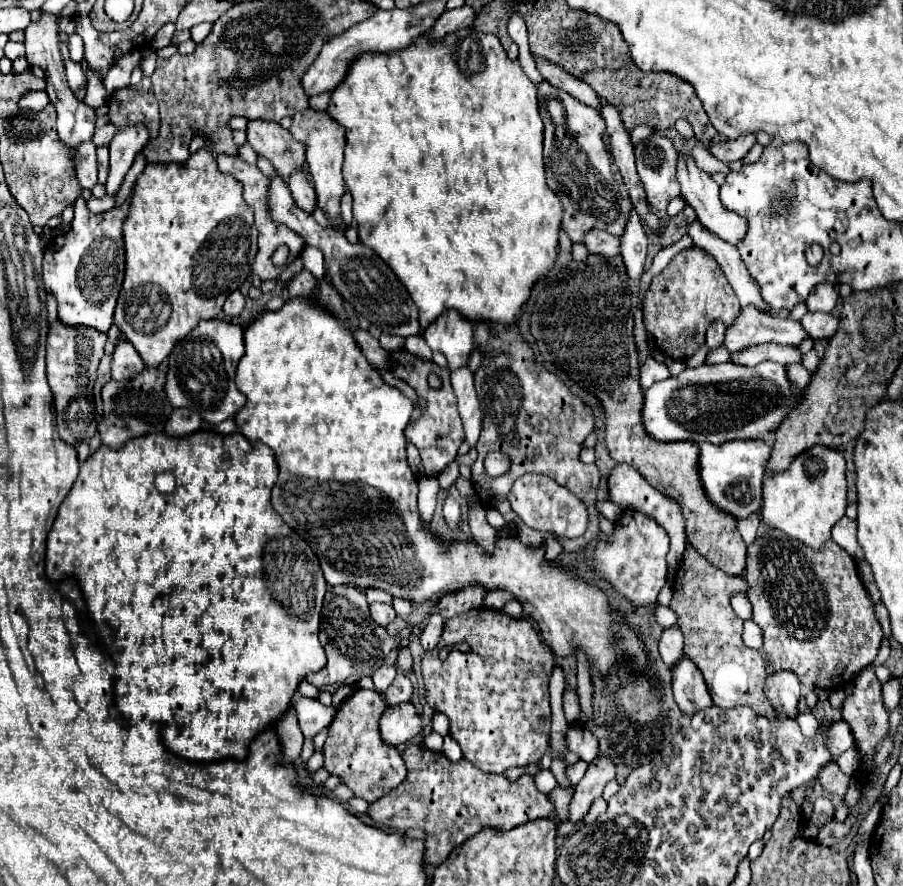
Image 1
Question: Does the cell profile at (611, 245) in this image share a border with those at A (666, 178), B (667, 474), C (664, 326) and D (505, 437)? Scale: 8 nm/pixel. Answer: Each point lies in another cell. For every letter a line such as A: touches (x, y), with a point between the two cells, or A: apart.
A: apart
B: touches (604, 256)
C: apart
D: apart

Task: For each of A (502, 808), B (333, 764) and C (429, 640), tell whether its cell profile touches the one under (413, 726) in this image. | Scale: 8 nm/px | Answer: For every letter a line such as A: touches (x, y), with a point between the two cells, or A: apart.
A: touches (412, 742)
B: touches (380, 731)
C: apart

